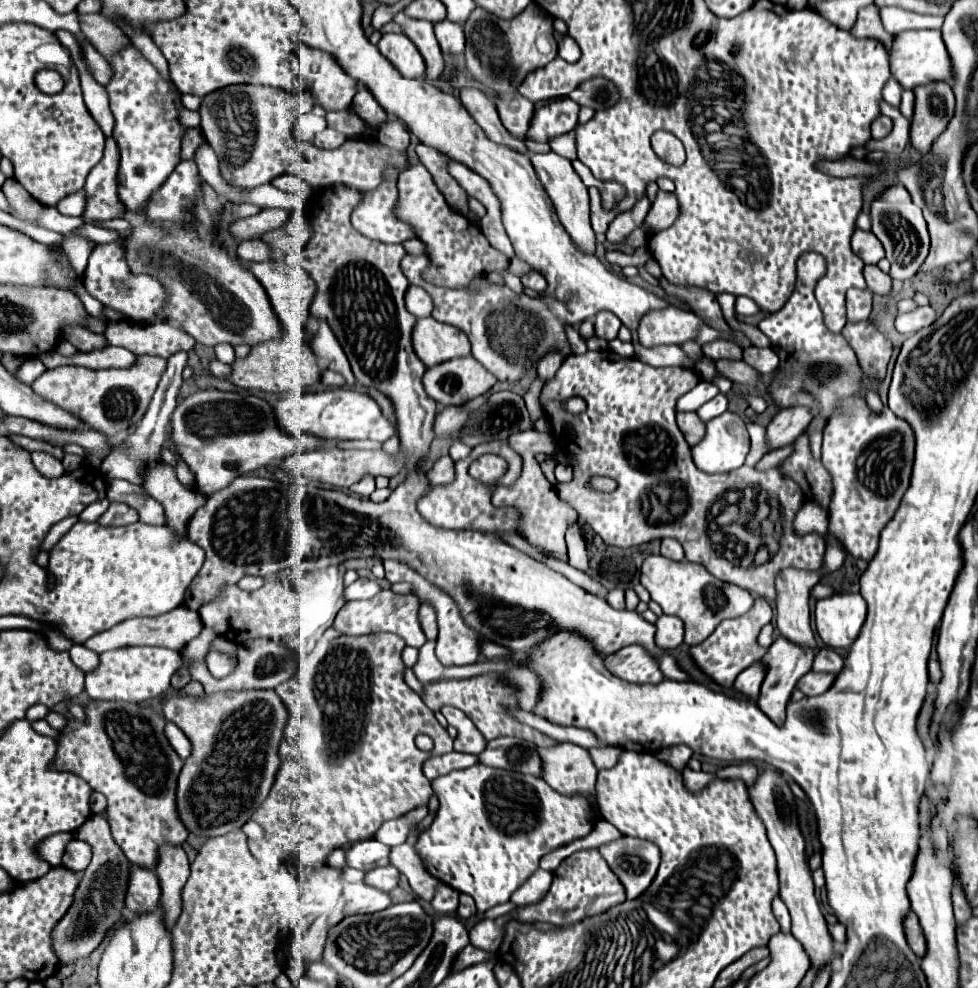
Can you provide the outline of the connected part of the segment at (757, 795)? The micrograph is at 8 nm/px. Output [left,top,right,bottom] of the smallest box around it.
[748,770,838,972]

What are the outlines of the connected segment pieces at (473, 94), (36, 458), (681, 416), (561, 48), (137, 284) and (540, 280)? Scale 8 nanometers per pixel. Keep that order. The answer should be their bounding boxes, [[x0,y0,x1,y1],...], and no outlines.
[[462,88,526,152],[32,452,64,478],[676,412,706,446],[554,32,580,62],[84,242,166,324],[522,272,548,292]]

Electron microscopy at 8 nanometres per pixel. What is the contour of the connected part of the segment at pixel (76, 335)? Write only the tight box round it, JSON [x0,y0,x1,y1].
[62,324,108,352]

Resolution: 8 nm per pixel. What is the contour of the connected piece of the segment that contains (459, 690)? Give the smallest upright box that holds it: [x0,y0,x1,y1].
[422,674,556,746]

